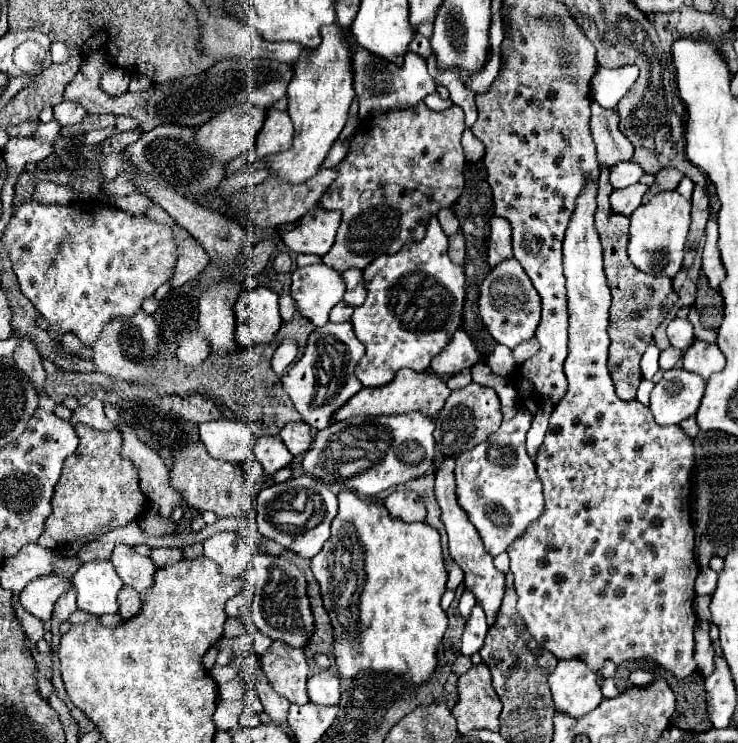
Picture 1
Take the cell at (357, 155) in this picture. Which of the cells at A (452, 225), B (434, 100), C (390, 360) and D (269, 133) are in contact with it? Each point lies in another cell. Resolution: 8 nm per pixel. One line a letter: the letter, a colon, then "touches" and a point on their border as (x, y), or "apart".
A: touches (443, 209)
B: touches (434, 110)
C: touches (404, 244)
D: apart

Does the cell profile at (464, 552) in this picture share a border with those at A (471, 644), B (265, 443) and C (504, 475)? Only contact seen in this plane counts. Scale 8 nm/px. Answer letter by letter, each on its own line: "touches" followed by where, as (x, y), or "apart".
A: touches (484, 612)
B: apart
C: touches (467, 513)

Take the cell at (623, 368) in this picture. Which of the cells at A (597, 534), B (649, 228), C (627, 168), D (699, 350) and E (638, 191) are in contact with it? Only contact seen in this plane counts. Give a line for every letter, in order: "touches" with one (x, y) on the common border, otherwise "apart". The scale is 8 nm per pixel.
A: touches (603, 265)
B: touches (627, 249)
C: touches (609, 179)
D: apart
E: touches (612, 208)

